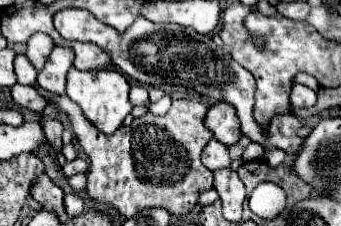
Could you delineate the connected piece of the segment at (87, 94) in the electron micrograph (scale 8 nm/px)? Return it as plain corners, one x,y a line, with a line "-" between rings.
71,68
67,74
67,96
77,102
83,110
83,114
105,134
113,134
125,120
125,116
133,110
133,104
129,100
129,82
127,78
111,68
93,70
93,72
81,72
77,68

